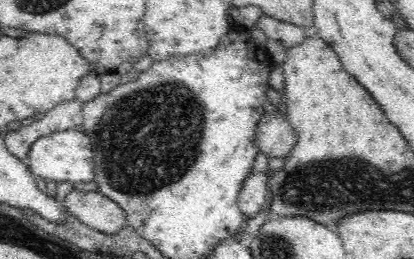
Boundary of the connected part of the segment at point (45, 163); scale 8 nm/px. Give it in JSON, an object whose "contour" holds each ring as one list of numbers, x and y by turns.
{"contour":[[70,128,41,136,30,146,26,163,36,178,71,183,95,180,93,143,82,128]]}

